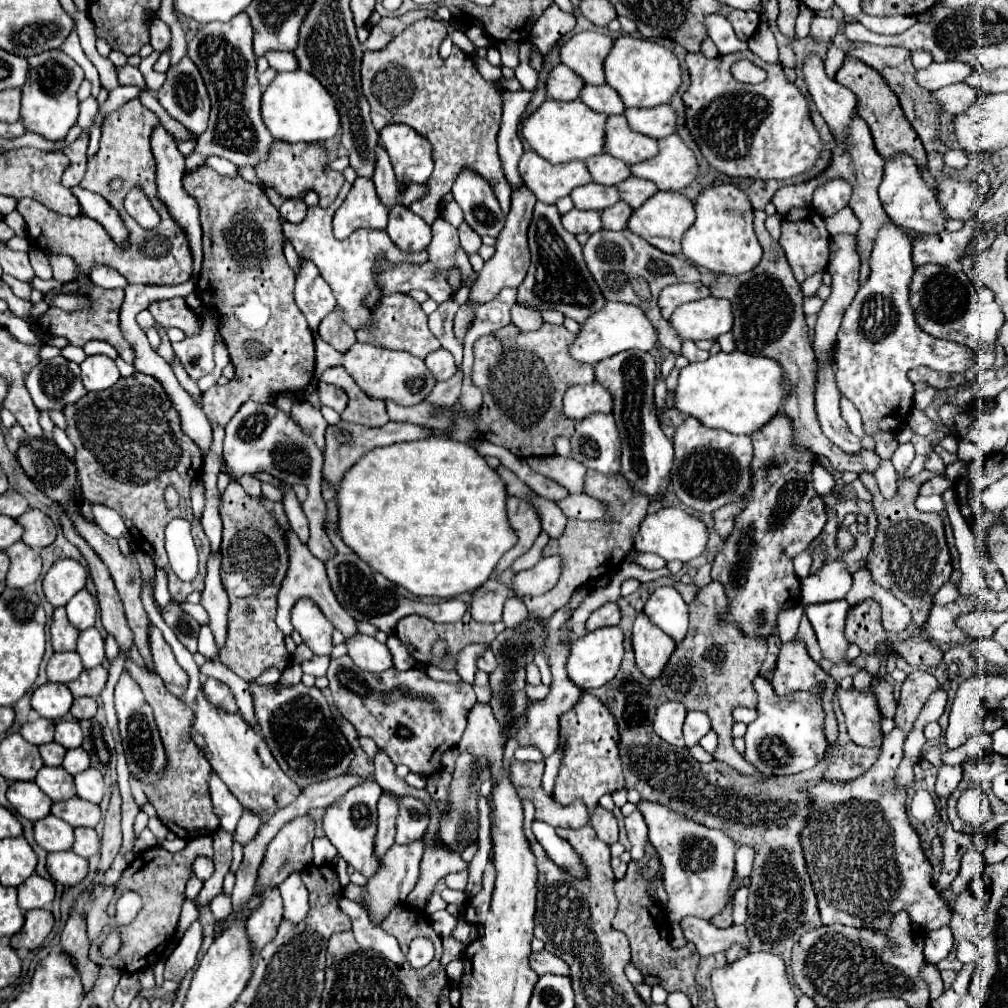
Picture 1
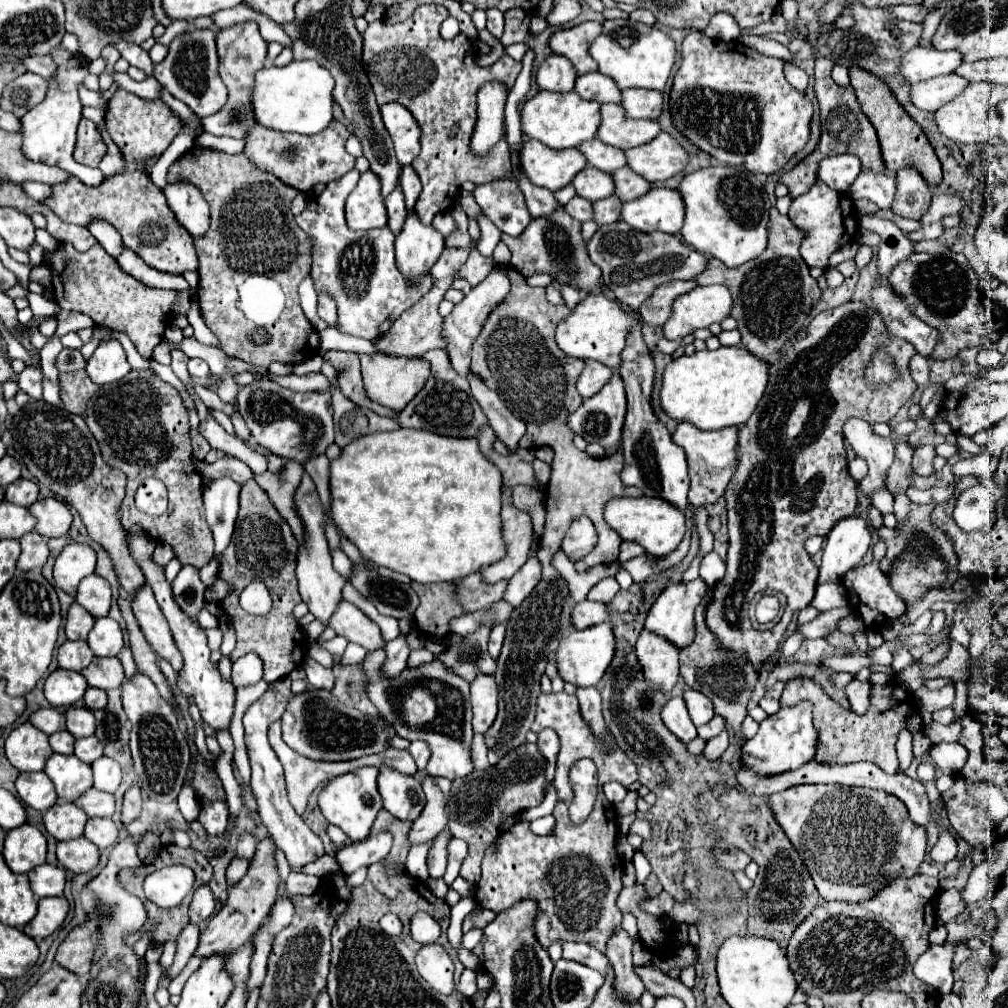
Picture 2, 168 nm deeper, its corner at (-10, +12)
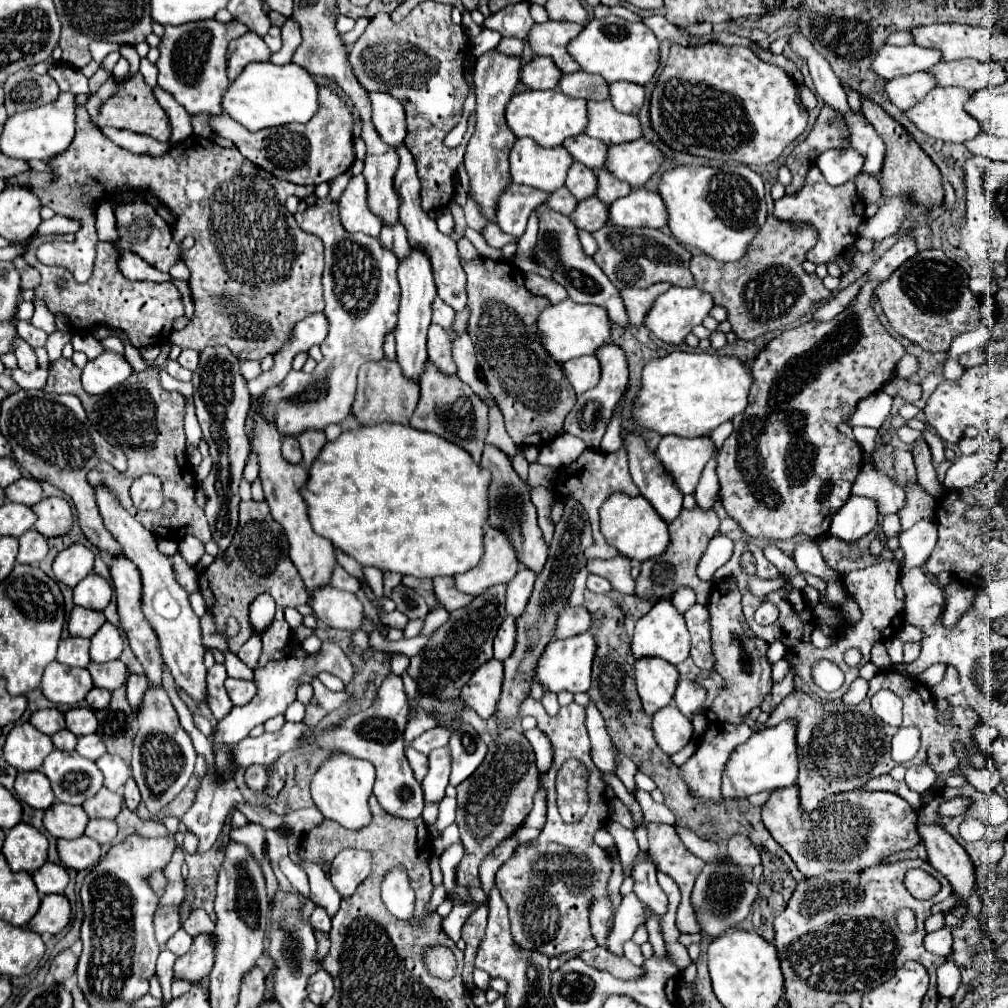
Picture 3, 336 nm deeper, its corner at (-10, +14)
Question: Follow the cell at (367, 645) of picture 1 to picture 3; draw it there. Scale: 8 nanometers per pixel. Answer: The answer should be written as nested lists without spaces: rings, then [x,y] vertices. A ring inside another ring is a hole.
[[[327,584],[315,588],[311,594],[311,608],[315,616],[333,628],[343,630],[359,630],[363,622],[363,606],[355,594],[335,590],[335,586]]]

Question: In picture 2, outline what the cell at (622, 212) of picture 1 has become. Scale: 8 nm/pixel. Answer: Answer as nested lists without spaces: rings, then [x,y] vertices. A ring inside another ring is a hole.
[[[615,194],[609,196],[609,198],[597,200],[593,206],[595,206],[595,222],[599,226],[613,224],[613,222],[617,222],[621,218],[621,206],[623,206],[623,202]]]

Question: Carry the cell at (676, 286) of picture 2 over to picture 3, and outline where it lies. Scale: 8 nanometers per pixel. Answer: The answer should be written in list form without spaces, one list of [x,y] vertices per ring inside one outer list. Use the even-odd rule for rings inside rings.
[[[655,284],[655,286],[649,286],[649,288],[639,288],[639,290],[621,290],[621,298],[623,298],[623,304],[627,308],[627,316],[629,316],[629,322],[631,326],[641,326],[643,324],[643,318],[647,314],[647,310],[651,308],[651,302],[663,294],[671,284]]]

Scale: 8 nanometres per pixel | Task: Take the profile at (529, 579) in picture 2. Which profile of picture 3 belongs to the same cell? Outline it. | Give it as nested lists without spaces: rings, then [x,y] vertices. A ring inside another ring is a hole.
[[[521,568],[517,576],[509,582],[509,588],[507,588],[507,614],[509,616],[519,618],[519,614],[523,614],[523,608],[527,606],[531,590],[533,590],[533,582],[535,582],[535,574],[527,568]]]

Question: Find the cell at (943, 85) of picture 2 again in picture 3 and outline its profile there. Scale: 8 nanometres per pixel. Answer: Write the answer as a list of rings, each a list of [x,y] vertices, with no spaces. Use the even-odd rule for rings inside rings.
[[[929,72],[909,74],[903,78],[887,80],[885,82],[885,94],[899,110],[907,110],[915,102],[919,102],[927,92],[931,92],[935,86],[937,86],[935,78]]]

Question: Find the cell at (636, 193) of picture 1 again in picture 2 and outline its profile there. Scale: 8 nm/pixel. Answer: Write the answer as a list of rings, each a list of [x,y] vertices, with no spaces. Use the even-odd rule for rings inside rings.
[[[627,166],[613,172],[613,180],[615,180],[615,194],[623,202],[635,200],[635,198],[647,194],[653,186],[653,184],[647,184],[647,180],[643,180],[643,176],[635,176],[635,172],[631,172],[631,168],[627,168]]]

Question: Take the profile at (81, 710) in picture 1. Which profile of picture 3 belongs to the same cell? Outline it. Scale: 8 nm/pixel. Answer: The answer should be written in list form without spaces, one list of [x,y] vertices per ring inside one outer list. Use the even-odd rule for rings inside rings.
[[[93,688],[87,698],[85,698],[87,706],[93,708],[93,710],[99,710],[99,708],[107,708],[109,702],[111,702],[111,692],[109,690],[103,690],[103,688]]]

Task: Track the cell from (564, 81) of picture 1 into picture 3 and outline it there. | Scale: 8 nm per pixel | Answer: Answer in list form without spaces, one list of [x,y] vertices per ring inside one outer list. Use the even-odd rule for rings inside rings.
[[[535,56],[531,62],[523,66],[521,72],[521,82],[531,90],[557,88],[559,78],[561,78],[559,68],[555,68],[555,64],[551,64],[551,58],[545,56]]]

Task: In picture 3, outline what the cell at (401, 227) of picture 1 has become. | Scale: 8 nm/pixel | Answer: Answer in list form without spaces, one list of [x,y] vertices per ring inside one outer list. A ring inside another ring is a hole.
[[[413,248],[411,256],[399,264],[399,284],[401,284],[401,308],[399,308],[399,322],[395,328],[395,342],[397,342],[397,362],[409,380],[419,380],[423,370],[427,368],[427,328],[431,324],[431,302],[437,296],[437,288],[433,282],[431,262],[425,252]]]

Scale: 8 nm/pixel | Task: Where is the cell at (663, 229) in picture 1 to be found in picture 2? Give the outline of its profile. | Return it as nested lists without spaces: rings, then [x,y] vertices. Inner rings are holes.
[[[661,186],[641,198],[625,202],[621,218],[641,232],[661,230],[679,236],[683,228],[683,212],[683,196],[679,196],[679,190]]]

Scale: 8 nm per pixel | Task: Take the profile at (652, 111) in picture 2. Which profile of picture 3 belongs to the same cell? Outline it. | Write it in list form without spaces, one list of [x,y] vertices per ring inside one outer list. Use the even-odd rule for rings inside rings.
[[[611,82],[609,84],[609,98],[619,112],[637,114],[645,102],[643,86],[633,82]]]

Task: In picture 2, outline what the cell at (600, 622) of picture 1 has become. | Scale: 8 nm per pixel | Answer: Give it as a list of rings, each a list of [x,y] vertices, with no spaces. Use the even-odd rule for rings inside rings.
[[[585,600],[573,608],[573,624],[577,630],[595,626],[605,620],[609,620],[609,612],[607,612],[607,604],[603,604],[603,602]]]

